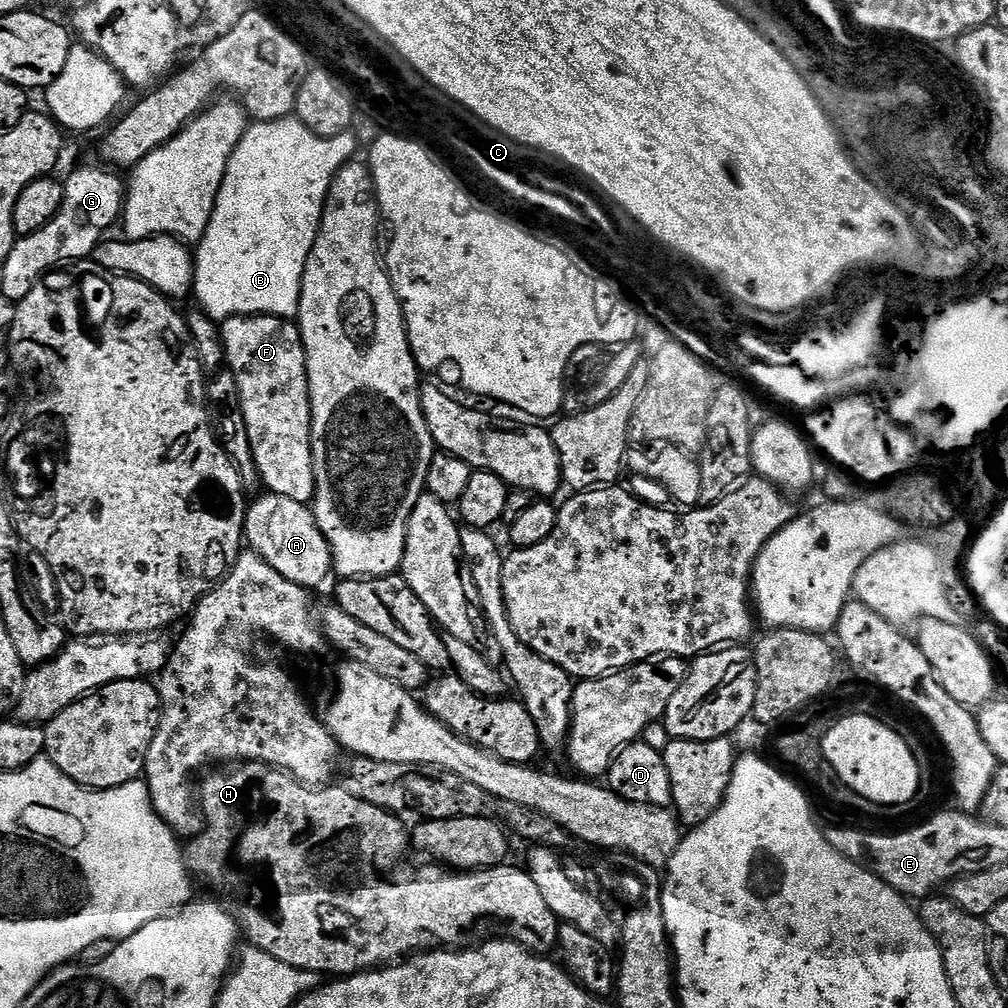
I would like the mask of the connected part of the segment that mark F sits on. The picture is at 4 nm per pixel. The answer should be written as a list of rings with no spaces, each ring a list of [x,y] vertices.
[[[232,316],[223,321],[219,329],[227,367],[238,382],[252,457],[260,471],[263,487],[271,495],[311,505],[316,494],[312,465],[312,403],[308,397],[308,367],[299,327],[282,316]]]

